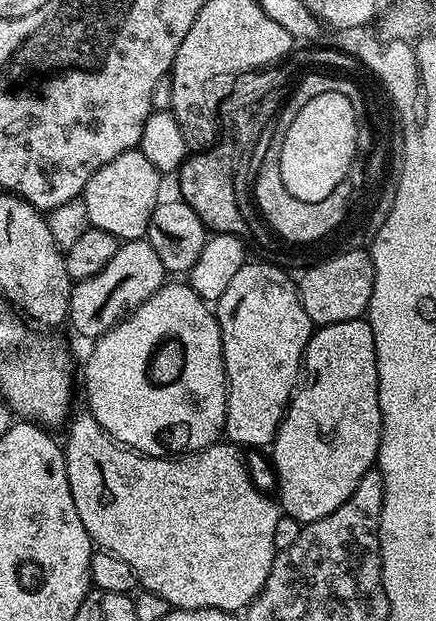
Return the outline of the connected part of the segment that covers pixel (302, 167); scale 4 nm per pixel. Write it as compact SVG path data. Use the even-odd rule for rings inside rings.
M316 94L312 102L299 110L284 134L278 159L280 178L292 198L300 198L300 202L320 202L320 198L328 198L328 194L340 186L341 180L348 176L357 152L359 123L359 113L352 110L352 104L344 94Z

